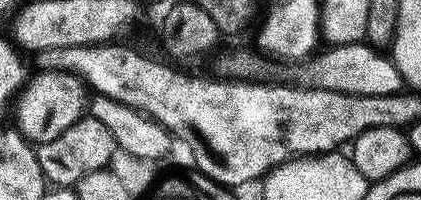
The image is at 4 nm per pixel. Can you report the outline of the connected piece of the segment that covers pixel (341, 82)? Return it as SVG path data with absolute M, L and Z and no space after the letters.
M367 42L337 44L326 50L328 52L320 51L302 65L304 85L350 96L384 96L404 91L405 81L397 70L394 59L383 57L385 55L371 44Z

